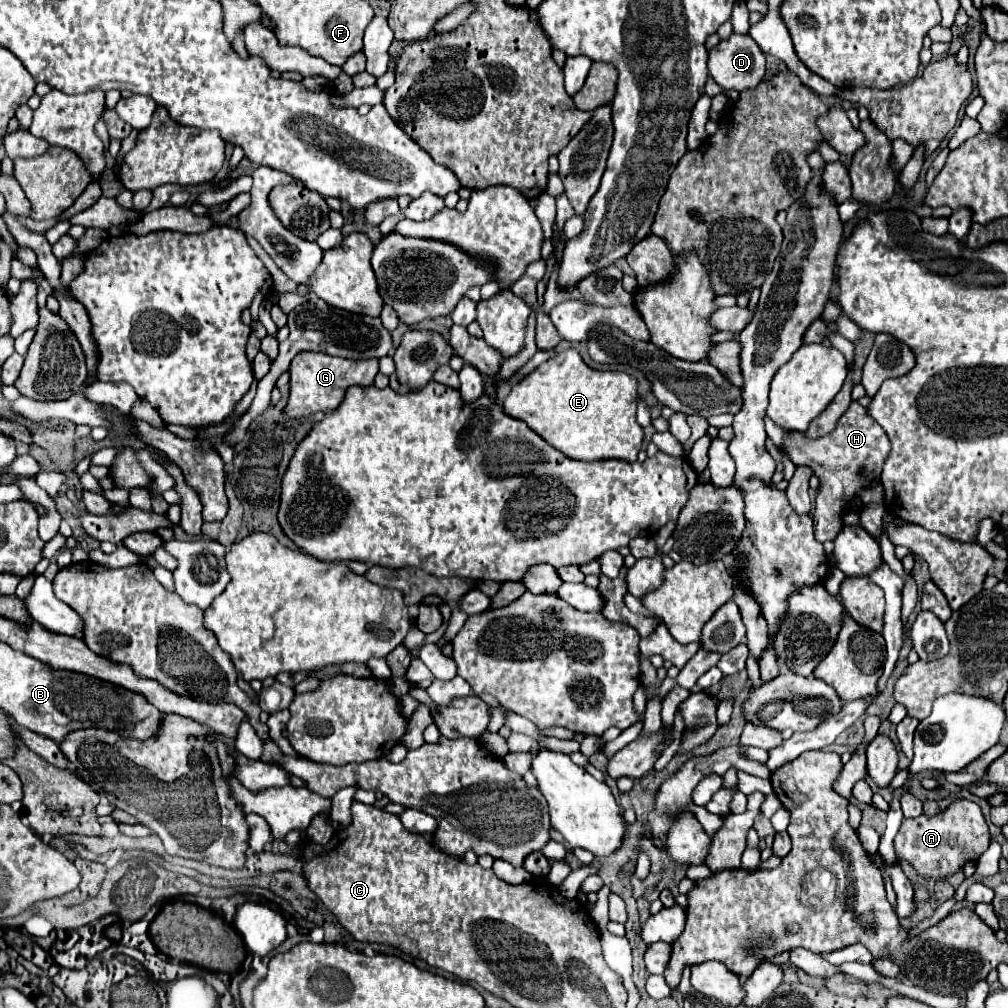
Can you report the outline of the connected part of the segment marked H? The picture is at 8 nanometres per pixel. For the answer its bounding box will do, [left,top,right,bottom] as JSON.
[764,401,890,543]

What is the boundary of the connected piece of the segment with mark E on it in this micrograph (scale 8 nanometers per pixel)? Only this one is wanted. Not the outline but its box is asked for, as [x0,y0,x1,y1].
[504,349,644,461]

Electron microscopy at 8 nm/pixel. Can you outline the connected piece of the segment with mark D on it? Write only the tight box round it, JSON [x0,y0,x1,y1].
[708,33,764,89]

